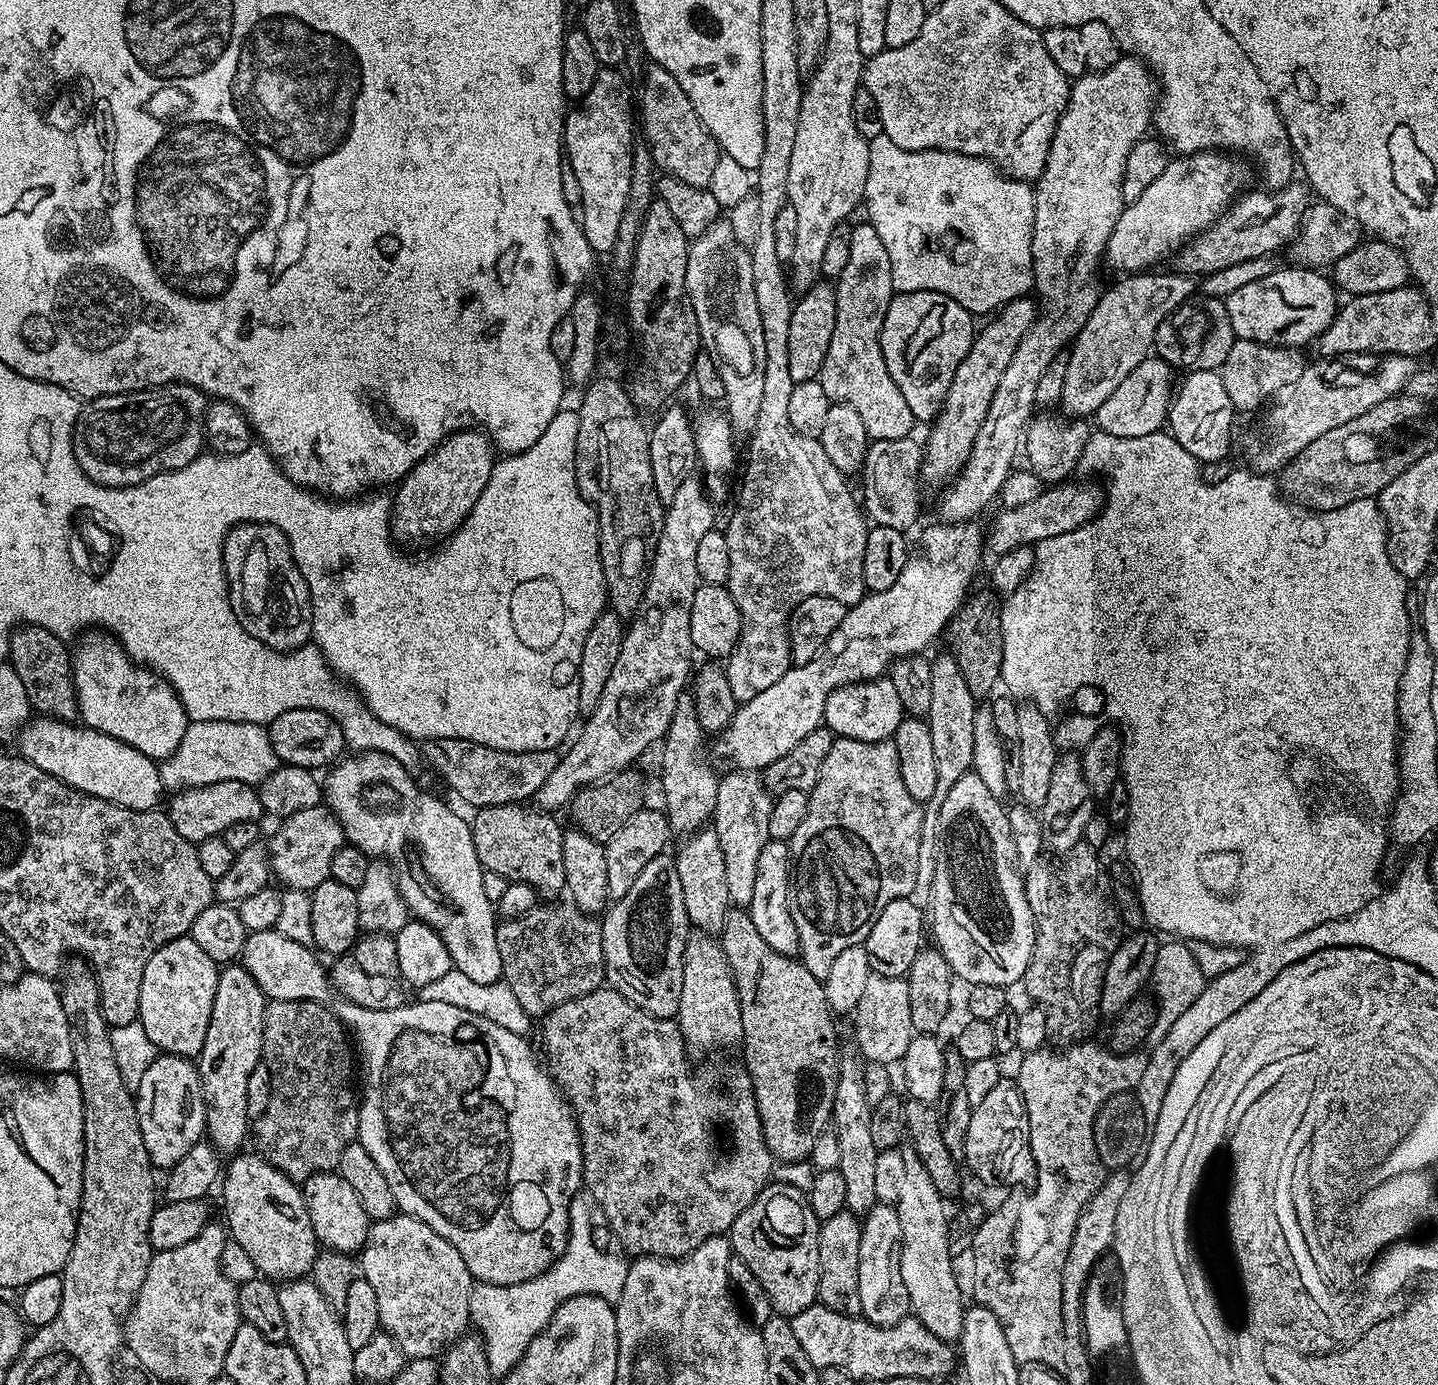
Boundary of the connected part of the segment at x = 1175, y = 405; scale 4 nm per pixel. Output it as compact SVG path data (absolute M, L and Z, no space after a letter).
M1196 371L1187 373L1185 380L1173 393L1172 404L1166 421L1169 433L1190 455L1205 463L1223 461L1232 446L1232 428L1236 411L1230 394L1222 383L1219 371Z

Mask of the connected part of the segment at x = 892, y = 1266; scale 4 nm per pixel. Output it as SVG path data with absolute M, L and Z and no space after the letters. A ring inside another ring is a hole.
M876 1203L863 1217L858 1246L859 1315L885 1328L905 1320L910 1314L910 1298L902 1280L900 1249L902 1229L899 1216L891 1203Z

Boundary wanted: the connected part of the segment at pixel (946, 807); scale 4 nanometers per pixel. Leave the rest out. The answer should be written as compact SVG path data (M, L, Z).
M970 771L962 774L962 778L954 782L950 794L946 794L946 802L942 802L942 814L938 814L934 832L936 865L932 868L930 936L936 939L933 940L935 947L946 958L953 977L960 979L961 976L965 985L1019 985L1030 966L1036 941L1036 919L1032 913L1032 900L1024 889L1025 873L1020 866L1018 850L1014 850L1014 838L1010 838L1008 808L1000 798L986 790L978 774Z

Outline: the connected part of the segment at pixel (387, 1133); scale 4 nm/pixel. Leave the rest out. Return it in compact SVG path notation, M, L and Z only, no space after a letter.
M409 1002L398 1010L366 1010L362 1006L341 1003L338 1015L350 1029L351 1035L360 1043L364 1056L368 1059L368 1081L362 1088L362 1099L359 1101L360 1131L358 1143L366 1146L366 1154L374 1158L382 1178L390 1182L390 1194L394 1194L396 1207L405 1216L417 1216L426 1226L430 1226L442 1238L449 1240L462 1254L462 1262L470 1270L473 1281L482 1284L510 1286L538 1278L566 1250L568 1241L568 1207L572 1199L581 1191L584 1179L584 1159L580 1145L580 1131L576 1117L572 1114L572 1105L564 1098L564 1093L556 1087L556 1081L536 1061L532 1048L525 1037L510 1034L502 1026L494 1026L470 1010L458 1006L446 1006L446 1002Z

